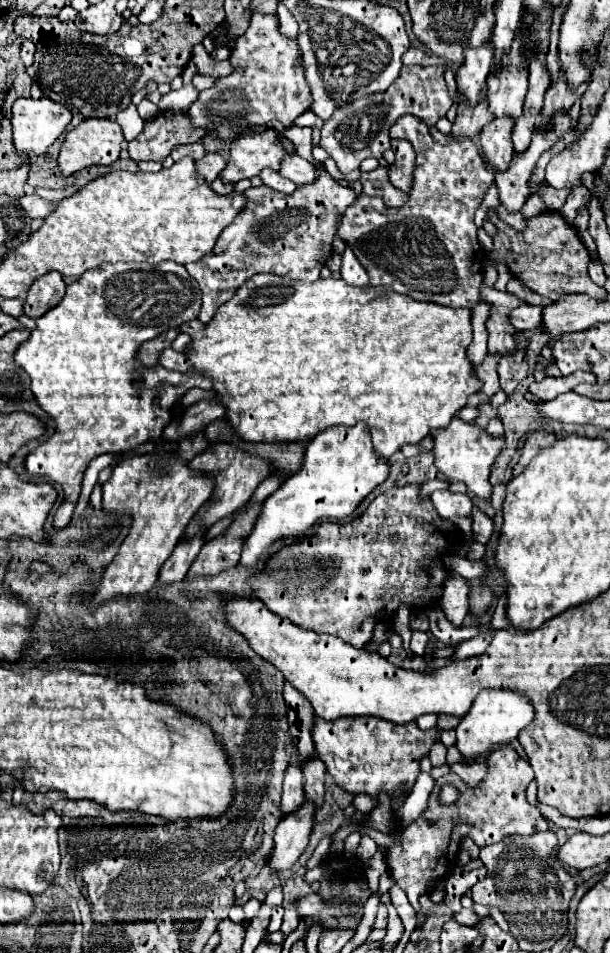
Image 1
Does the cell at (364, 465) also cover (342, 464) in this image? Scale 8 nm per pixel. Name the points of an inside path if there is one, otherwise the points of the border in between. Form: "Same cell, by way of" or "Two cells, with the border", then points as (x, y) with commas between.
Same cell, by way of (353, 466)

